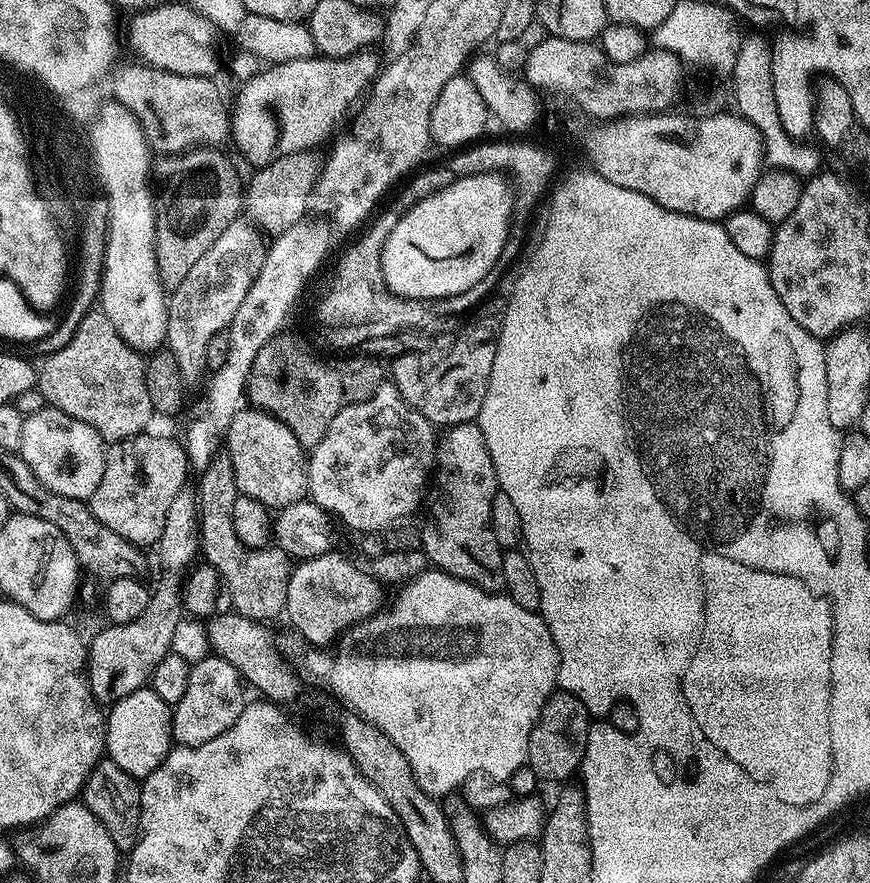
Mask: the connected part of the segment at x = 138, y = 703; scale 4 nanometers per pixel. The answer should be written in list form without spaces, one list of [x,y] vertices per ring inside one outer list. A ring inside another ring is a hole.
[[[150,686],[134,690],[134,694],[126,694],[126,698],[107,709],[104,742],[107,759],[122,766],[126,774],[137,778],[154,774],[174,747],[172,708]]]

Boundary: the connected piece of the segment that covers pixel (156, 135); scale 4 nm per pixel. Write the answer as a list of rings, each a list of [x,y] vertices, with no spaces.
[[[139,62],[131,63],[125,68],[115,69],[116,81],[112,84],[112,92],[116,96],[113,97],[115,103],[126,106],[136,115],[136,120],[144,128],[144,135],[148,137],[149,145],[157,153],[160,151],[184,154],[197,146],[222,146],[218,144],[229,143],[230,108],[229,105],[224,105],[215,79],[206,76],[183,76],[161,68],[150,68]]]

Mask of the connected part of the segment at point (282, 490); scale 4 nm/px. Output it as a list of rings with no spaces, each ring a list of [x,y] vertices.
[[[244,407],[230,422],[226,455],[234,466],[237,493],[262,502],[269,510],[284,509],[309,495],[306,450],[277,416]]]

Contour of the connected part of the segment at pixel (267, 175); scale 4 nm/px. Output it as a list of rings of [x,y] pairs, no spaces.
[[[290,152],[253,171],[252,181],[249,184],[247,181],[242,196],[242,208],[261,233],[269,232],[269,237],[275,238],[305,219],[304,211],[308,208],[308,199],[314,196],[318,179],[318,164],[310,157],[308,152]]]

